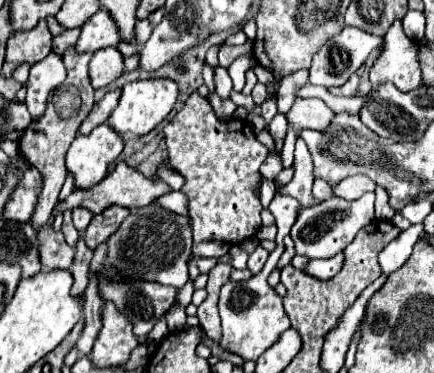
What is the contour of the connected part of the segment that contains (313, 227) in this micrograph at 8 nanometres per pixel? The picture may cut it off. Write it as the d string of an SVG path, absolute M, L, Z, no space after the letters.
M329 198L313 208L303 208L297 222L291 228L291 238L295 242L295 254L307 256L307 258L333 258L337 252L341 252L353 242L355 232L359 232L361 226L375 220L373 202L375 200L347 202L343 198Z

